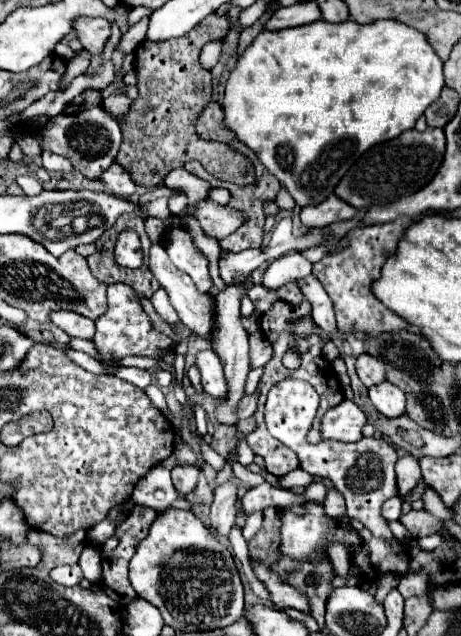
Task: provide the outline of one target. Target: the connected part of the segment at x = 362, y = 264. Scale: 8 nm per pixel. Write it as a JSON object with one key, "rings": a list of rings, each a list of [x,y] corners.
{"rings":[[[397,218],[393,222],[387,222],[387,224],[381,224],[381,226],[367,226],[367,228],[355,228],[355,230],[349,230],[347,236],[343,240],[349,242],[349,246],[345,248],[339,248],[339,250],[333,250],[329,252],[327,256],[323,256],[319,262],[313,264],[313,276],[317,276],[323,284],[323,288],[327,290],[327,294],[331,296],[333,300],[333,306],[335,306],[335,316],[337,316],[337,328],[341,332],[365,332],[365,334],[381,334],[381,332],[391,332],[391,330],[399,330],[399,328],[407,328],[405,320],[401,320],[395,312],[387,310],[371,292],[371,282],[375,278],[379,278],[379,270],[387,258],[389,252],[395,250],[395,244],[397,240],[401,238],[403,230],[413,222],[413,218]]]}

